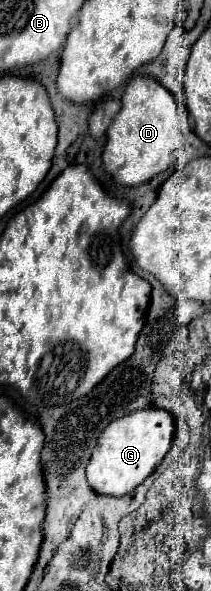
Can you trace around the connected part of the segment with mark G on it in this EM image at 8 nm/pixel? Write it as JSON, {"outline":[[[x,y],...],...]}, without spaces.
{"outline":[[[150,407],[150,409],[142,409],[142,411],[136,411],[136,413],[130,413],[130,415],[124,415],[116,421],[112,421],[100,433],[98,445],[92,451],[90,463],[86,467],[86,479],[88,479],[90,487],[100,495],[114,495],[116,497],[116,495],[132,493],[158,467],[158,463],[164,459],[166,451],[172,445],[172,437],[174,437],[174,417],[164,409]]]}

